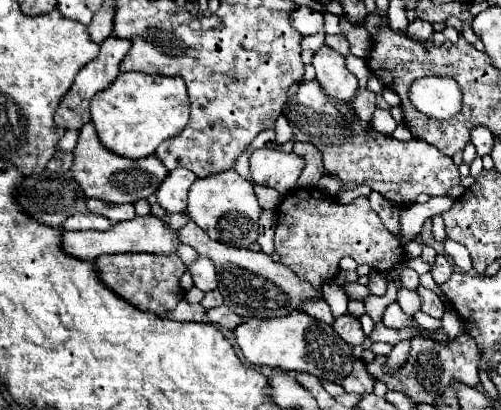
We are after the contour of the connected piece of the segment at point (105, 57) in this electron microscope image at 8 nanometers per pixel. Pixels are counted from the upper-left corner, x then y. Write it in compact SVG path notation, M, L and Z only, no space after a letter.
M111 35L109 39L105 39L101 43L101 53L99 57L95 57L93 61L89 61L83 69L79 69L79 73L75 75L75 81L71 85L71 89L67 91L67 95L61 99L57 111L55 111L55 125L65 127L65 129L81 129L85 123L89 123L89 101L93 99L93 95L97 91L107 89L107 85L111 85L117 75L119 75L119 63L121 59L127 55L127 51L131 49L131 41L129 39L119 39L115 35Z

